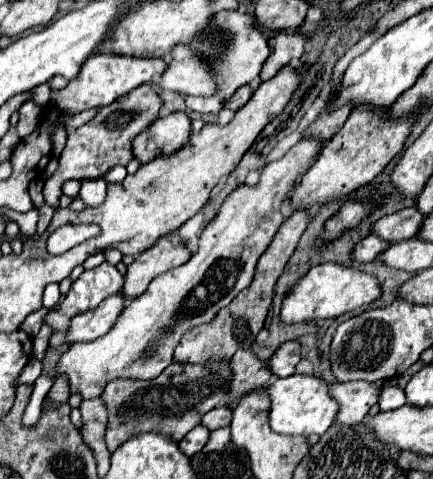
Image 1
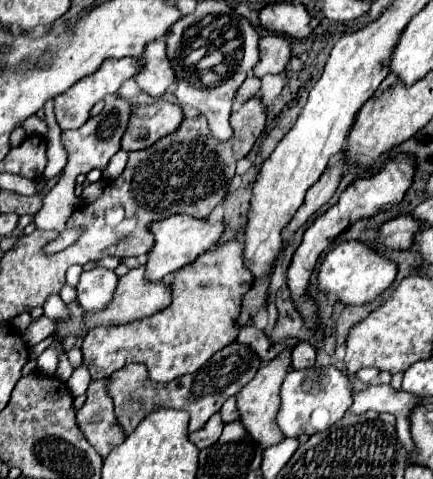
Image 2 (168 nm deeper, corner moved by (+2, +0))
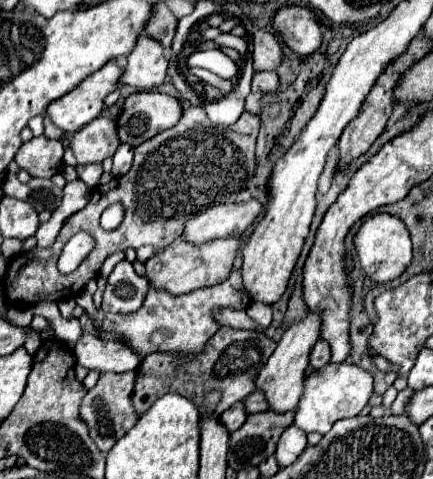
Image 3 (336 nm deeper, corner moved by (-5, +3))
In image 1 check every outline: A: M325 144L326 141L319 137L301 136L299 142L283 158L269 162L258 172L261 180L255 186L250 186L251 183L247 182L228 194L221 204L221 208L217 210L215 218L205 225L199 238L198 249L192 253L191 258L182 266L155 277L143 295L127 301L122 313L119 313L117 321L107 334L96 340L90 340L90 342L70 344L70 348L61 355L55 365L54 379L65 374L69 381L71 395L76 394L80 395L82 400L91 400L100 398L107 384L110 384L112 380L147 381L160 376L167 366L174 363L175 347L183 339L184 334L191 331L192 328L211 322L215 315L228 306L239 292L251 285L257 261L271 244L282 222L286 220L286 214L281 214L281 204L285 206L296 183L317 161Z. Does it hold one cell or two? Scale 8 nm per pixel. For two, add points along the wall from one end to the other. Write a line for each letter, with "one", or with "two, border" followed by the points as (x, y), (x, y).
A: one

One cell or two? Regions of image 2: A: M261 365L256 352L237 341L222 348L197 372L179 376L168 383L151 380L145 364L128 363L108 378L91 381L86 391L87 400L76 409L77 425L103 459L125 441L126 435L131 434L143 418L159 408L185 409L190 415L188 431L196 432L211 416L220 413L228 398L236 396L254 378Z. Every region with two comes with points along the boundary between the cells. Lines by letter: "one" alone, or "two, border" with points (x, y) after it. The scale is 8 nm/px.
A: two, border (109, 377), (107, 392), (112, 399), (113, 413), (126, 434)

